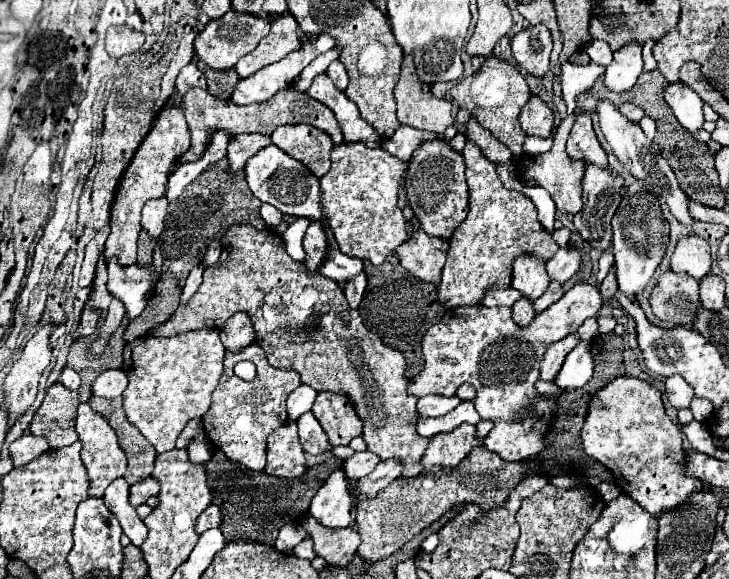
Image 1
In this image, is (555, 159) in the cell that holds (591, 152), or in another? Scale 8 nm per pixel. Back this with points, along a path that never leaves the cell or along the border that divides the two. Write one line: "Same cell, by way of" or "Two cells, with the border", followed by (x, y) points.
Two cells, with the border (576, 116), (573, 128), (567, 139), (566, 150), (569, 157), (584, 161), (586, 165)

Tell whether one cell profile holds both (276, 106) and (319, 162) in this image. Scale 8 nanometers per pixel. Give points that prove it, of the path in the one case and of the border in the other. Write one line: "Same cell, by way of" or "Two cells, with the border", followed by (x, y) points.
Two cells, with the border (271, 136), (273, 131), (281, 125), (309, 124), (318, 126), (320, 130), (330, 135), (334, 145)

